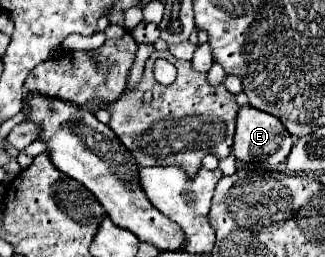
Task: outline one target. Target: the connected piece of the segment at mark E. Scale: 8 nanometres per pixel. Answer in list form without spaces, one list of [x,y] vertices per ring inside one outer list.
[[[245,105],[239,109],[237,133],[235,133],[235,145],[233,145],[233,155],[239,161],[265,163],[269,167],[277,167],[287,159],[291,147],[293,147],[293,137],[289,135],[289,131],[283,127],[283,123],[277,117],[263,113],[251,105]]]

